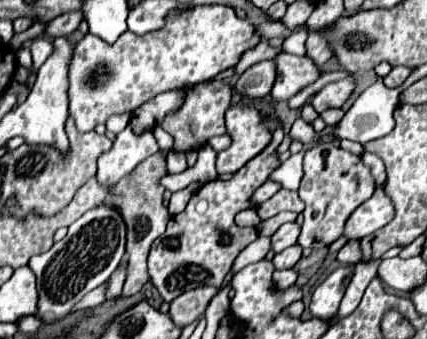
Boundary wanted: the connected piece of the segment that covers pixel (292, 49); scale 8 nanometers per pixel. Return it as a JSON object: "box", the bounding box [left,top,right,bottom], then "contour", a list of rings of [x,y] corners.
{"box":[282,30,308,56],"contour":[[[305,30],[294,32],[282,44],[284,52],[298,56],[306,55],[305,42],[308,37],[308,32]]]}

